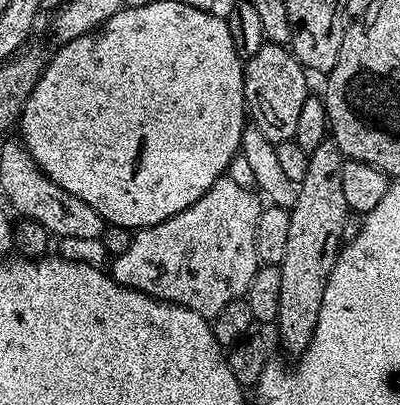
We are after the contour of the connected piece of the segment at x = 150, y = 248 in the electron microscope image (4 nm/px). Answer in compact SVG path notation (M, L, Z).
M228 178L217 180L194 204L187 206L187 210L153 228L136 229L127 250L112 257L112 278L123 286L154 296L157 300L182 304L184 308L195 310L206 318L215 317L227 302L242 299L251 286L251 278L255 278L259 267L255 250L255 226L259 222L262 207L262 201L252 187L244 188Z

